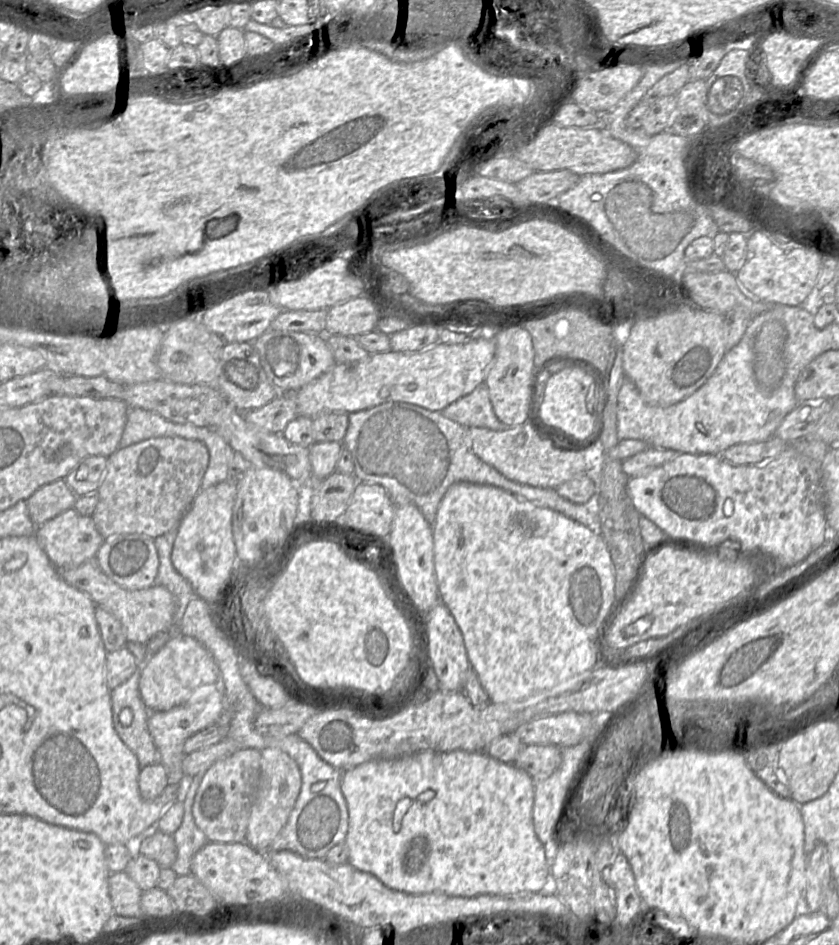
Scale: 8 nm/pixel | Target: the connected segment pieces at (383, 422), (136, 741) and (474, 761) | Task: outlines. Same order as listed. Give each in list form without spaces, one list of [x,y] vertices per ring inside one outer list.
[[[485,382],[480,383],[471,393],[454,401],[442,411],[430,411],[406,402],[388,401],[366,410],[349,413],[343,447],[351,454],[354,465],[353,474],[358,482],[381,485],[388,492],[394,506],[397,504],[415,505],[426,521],[431,524],[432,533],[438,506],[448,488],[457,482],[469,482],[502,488],[516,495],[519,500],[550,508],[585,525],[593,533],[600,534],[599,516],[594,501],[583,505],[569,502],[561,498],[555,489],[521,484],[506,478],[473,452],[470,446],[469,427],[481,427],[494,431],[504,431],[510,428],[495,415]]]
[[[137,667],[132,676],[110,692],[113,728],[120,740],[136,756],[140,769],[159,762],[159,753],[148,729],[150,711],[144,705],[138,690],[141,669]]]
[[[451,751],[451,752],[420,752],[414,755],[403,756],[399,758],[374,759],[347,769],[341,772],[340,787],[347,805],[348,819],[347,828],[343,845],[346,848],[345,864],[351,869],[377,879],[386,888],[410,895],[420,895],[426,893],[443,893],[449,896],[457,897],[475,897],[479,895],[505,895],[515,894],[518,892],[539,892],[547,882],[548,876],[548,860],[545,855],[543,844],[538,839],[533,825],[532,809],[534,803],[534,780],[523,769],[516,767],[514,763],[503,763],[484,752],[466,752],[466,751]]]

